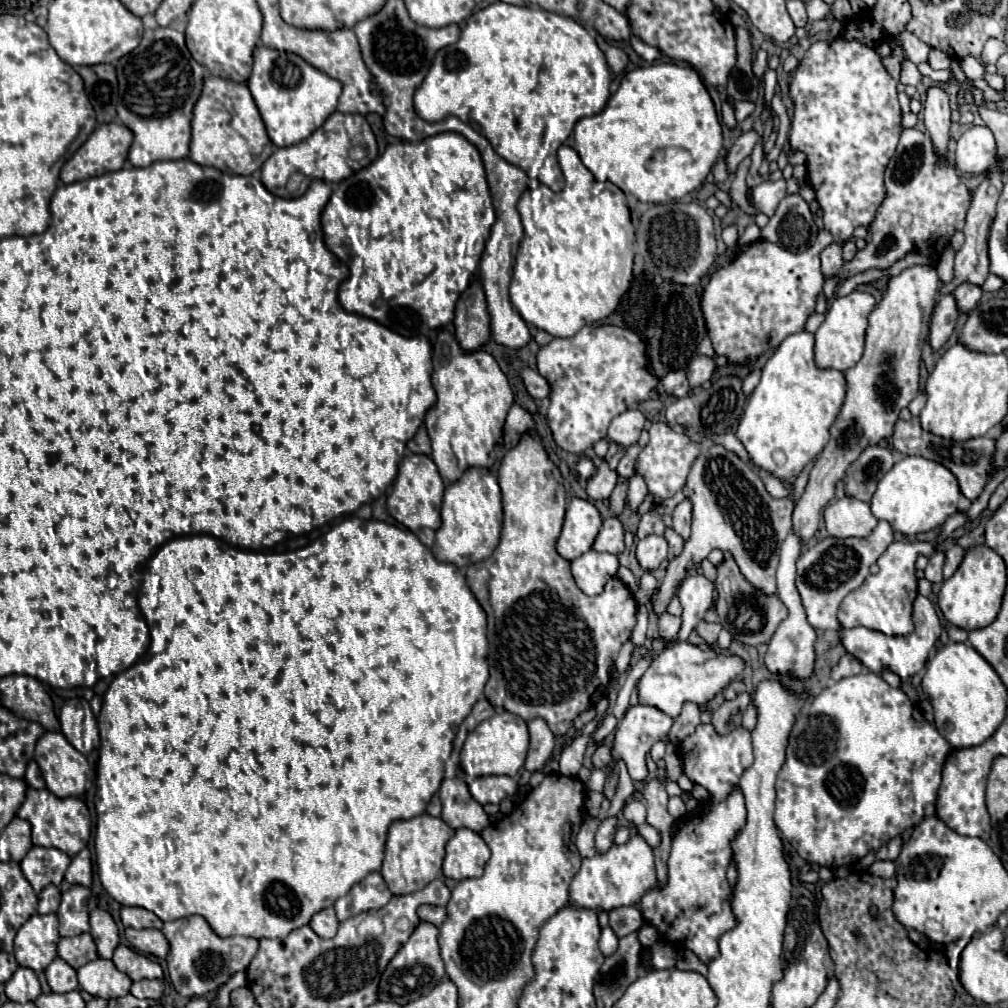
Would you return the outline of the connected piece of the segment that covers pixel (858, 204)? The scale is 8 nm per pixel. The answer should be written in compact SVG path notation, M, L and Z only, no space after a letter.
M837 35L831 41L815 41L791 75L789 97L793 99L795 111L789 145L795 151L807 153L807 181L815 189L815 199L823 211L823 225L831 231L835 243L849 241L859 225L869 227L877 207L885 199L883 173L903 133L903 113L897 101L897 83L897 79L889 77L873 47L867 47L857 39L849 41L843 35Z

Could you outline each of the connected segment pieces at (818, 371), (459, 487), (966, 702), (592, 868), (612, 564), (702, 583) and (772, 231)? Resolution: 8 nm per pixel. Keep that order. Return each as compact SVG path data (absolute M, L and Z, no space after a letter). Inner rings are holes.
M801 331L789 335L769 357L769 361L761 369L761 381L751 393L745 413L737 427L737 439L745 445L753 463L769 471L777 479L793 481L795 475L815 457L829 441L829 427L835 421L843 399L845 399L845 377L837 369L821 369L813 359L815 335Z
M469 467L461 479L453 481L443 495L441 505L441 527L437 529L433 553L439 561L457 565L459 569L487 559L501 535L503 525L503 507L501 507L501 489L497 483L497 473L487 467Z
M949 643L937 651L927 663L921 685L933 705L935 727L953 749L985 743L1005 719L1007 689L995 669L969 643Z
M633 835L627 843L613 845L605 855L583 859L583 865L569 887L569 905L587 909L601 907L603 911L611 911L623 905L637 905L641 895L651 889L655 881L657 877L653 865L653 849L641 835Z
M589 549L579 559L571 561L571 573L577 587L585 595L599 595L607 579L611 579L619 569L619 561L611 553L597 553Z
M701 573L687 575L685 581L681 581L677 589L677 597L683 607L683 615L681 615L683 625L679 631L679 641L687 641L689 633L705 617L713 601L713 591L715 591L715 583Z
M797 193L787 195L769 223L761 229L761 237L789 251L803 251L811 247L817 237L817 225L813 223L809 205Z

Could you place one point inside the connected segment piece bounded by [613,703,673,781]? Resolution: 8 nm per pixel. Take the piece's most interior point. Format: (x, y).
(642, 725)

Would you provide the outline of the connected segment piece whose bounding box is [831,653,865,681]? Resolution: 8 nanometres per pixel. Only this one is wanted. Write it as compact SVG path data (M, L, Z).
M843 655L841 659L839 659L839 663L831 669L831 679L833 681L839 681L839 679L843 679L843 677L851 677L851 675L857 675L857 673L863 673L865 669L863 669L863 665L853 657L853 655Z

